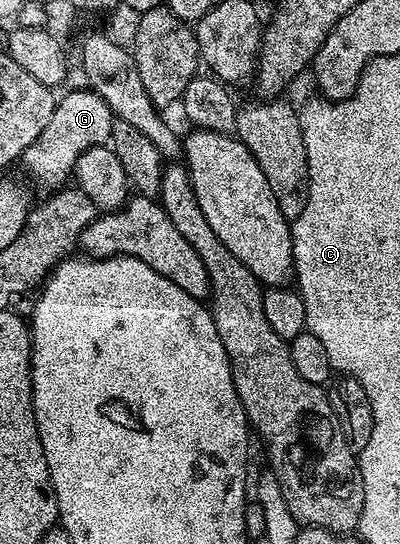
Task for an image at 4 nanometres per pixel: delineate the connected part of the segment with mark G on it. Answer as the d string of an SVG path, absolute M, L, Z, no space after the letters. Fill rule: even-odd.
M70 91L63 99L61 96L55 102L52 121L48 121L44 133L40 133L40 137L32 141L32 145L28 145L20 160L21 166L26 166L27 173L40 186L50 187L46 189L61 188L73 176L80 153L84 153L90 147L109 144L114 126L114 110L95 91Z

